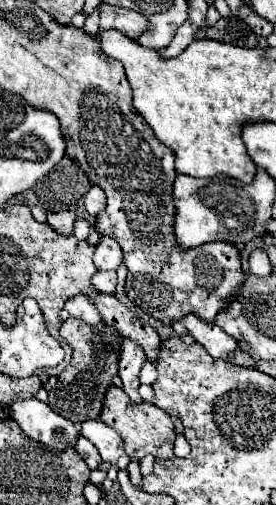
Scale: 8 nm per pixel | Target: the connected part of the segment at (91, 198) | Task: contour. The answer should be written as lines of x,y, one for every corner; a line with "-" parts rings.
92,186
88,190
88,194
86,194
86,210
88,210
88,214
96,216
100,210
104,210
104,206
106,206
104,190
98,188
98,186

